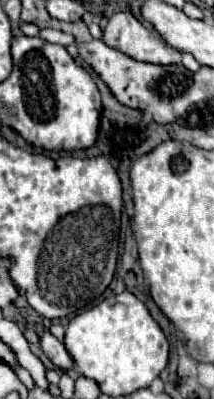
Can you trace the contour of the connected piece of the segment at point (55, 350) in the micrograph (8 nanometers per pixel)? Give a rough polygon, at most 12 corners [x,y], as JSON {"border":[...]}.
{"border":[[51,332],[41,336],[45,356],[63,372],[73,370],[73,358]]}

